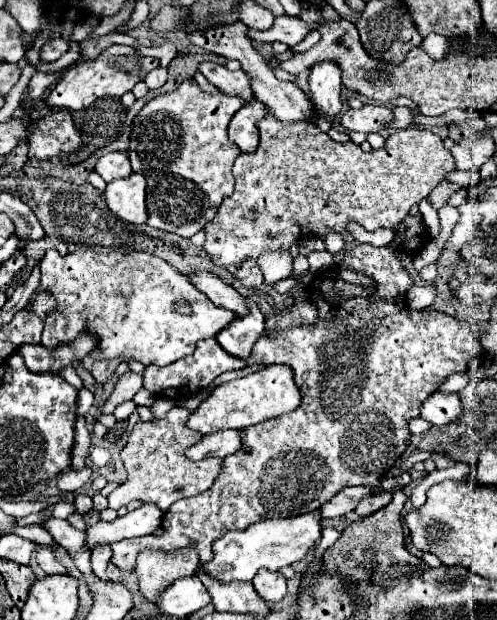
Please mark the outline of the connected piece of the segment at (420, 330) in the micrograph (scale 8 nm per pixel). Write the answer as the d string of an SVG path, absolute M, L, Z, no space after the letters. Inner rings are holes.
M419 212L419 214L409 214L409 216L395 228L395 242L397 242L397 246L391 246L391 244L389 244L389 246L377 248L377 246L371 246L371 244L357 244L353 250L343 252L343 260L337 262L333 268L315 274L313 280L311 280L311 284L309 284L309 288L307 288L309 302L311 302L311 304L317 308L317 312L319 312L317 322L315 322L315 324L301 324L301 326L295 326L295 328L285 328L285 330L279 330L279 332L275 332L275 334L271 334L271 336L269 336L269 334L263 334L263 336L257 340L257 344L253 346L249 360L247 360L247 358L245 358L245 360L235 358L233 354L225 352L225 350L219 346L219 342L217 342L215 338L209 338L209 340L203 340L201 344L197 344L197 352L193 352L191 356L185 356L185 358L181 358L181 360L177 360L177 362L169 364L169 366L153 366L153 364L145 366L145 370L143 370L143 386L145 386L151 394L155 394L155 396L163 396L163 398L171 398L171 400L173 400L173 398L179 398L179 396L185 396L185 394L197 394L199 390L205 390L219 374L223 374L223 372L227 372L227 370L247 368L247 366L257 366L257 364L281 362L281 364L289 364L289 366L293 368L293 372L295 372L295 382L297 382L297 386L299 386L299 390L301 390L303 402L301 402L301 406L299 406L297 410L293 410L291 414L283 414L283 416L277 416L277 418L269 418L269 420L265 420L265 422L261 422L261 424L253 424L253 426L245 428L243 434L241 434L241 440L243 440L241 450L235 452L233 456L225 458L225 472L215 480L213 488L209 488L207 492L197 494L197 496L193 496L193 498L177 500L177 504L173 504L173 508L169 508L169 512L163 516L163 524L161 524L161 526L163 526L163 534L161 534L161 536L141 536L141 538L129 538L129 540L121 540L121 542L117 542L117 544L111 544L111 550L113 550L111 562L115 562L121 570L129 572L129 570L135 568L135 558L137 558L139 552L149 550L149 548L179 550L179 548L191 544L193 540L195 540L197 552L199 552L199 556L201 556L201 562L205 562L205 560L209 560L209 556L211 556L211 544L213 544L213 540L215 540L223 530L245 530L249 524L259 522L259 520L265 520L265 518L289 518L289 516L299 516L299 514L305 514L305 512L315 512L323 502L331 500L333 494L337 494L337 492L339 492L341 488L345 488L345 486L361 486L361 484L363 484L363 486L375 486L375 484L379 484L381 476L395 464L395 460L405 452L405 448L407 448L407 444L409 444L411 432L409 432L409 428L407 428L407 420L419 416L421 404L423 404L451 374L469 370L471 360L473 360L473 364L475 364L475 362L481 358L481 350L479 350L479 352L473 352L473 350L471 350L473 346L479 346L479 340L473 336L471 324L469 324L467 320L457 320L457 318L453 318L453 316L449 316L449 314L445 314L445 312L435 312L435 310L411 310L409 304L405 302L405 300L407 300L407 298L405 298L405 296L407 296L407 290L413 286L413 278L411 278L411 274L407 272L407 268L403 266L401 254L403 254L403 252L419 252L419 250L425 246L421 236L427 236L427 226L425 226L423 214ZM341 268L349 268L349 270L353 270L353 272L359 272L359 274L369 276L369 278L373 280L373 290L369 290L367 286L359 286L359 284L345 282L345 280L339 276Z

